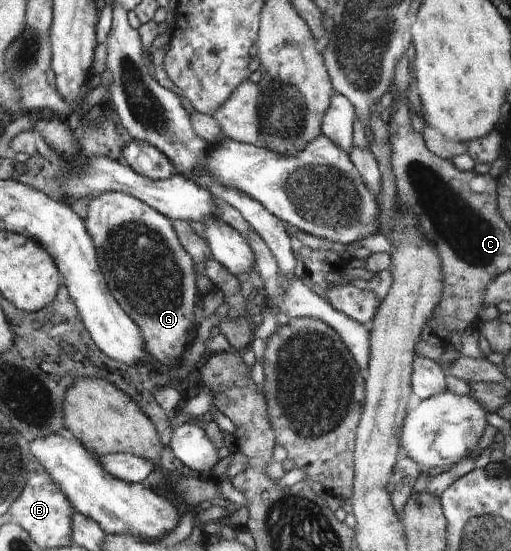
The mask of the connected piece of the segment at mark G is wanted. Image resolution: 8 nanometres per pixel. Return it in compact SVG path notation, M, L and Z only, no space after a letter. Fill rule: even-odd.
M108 191L91 199L84 222L94 238L98 263L100 263L109 289L126 314L129 314L129 317L142 330L149 352L163 370L169 371L171 368L180 366L190 352L199 327L199 324L195 322L198 292L194 290L196 278L194 278L193 257L187 253L184 244L179 241L172 220L134 195Z

